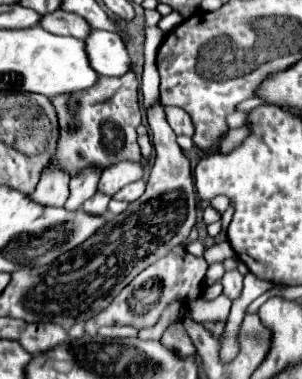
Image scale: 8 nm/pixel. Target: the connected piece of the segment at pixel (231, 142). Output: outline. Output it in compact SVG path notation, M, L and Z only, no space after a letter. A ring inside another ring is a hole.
M240 126L240 128L234 128L234 130L226 132L216 152L220 152L220 154L230 154L230 152L232 152L232 148L236 148L236 146L246 138L246 136L248 136L248 130L246 130L244 126Z

